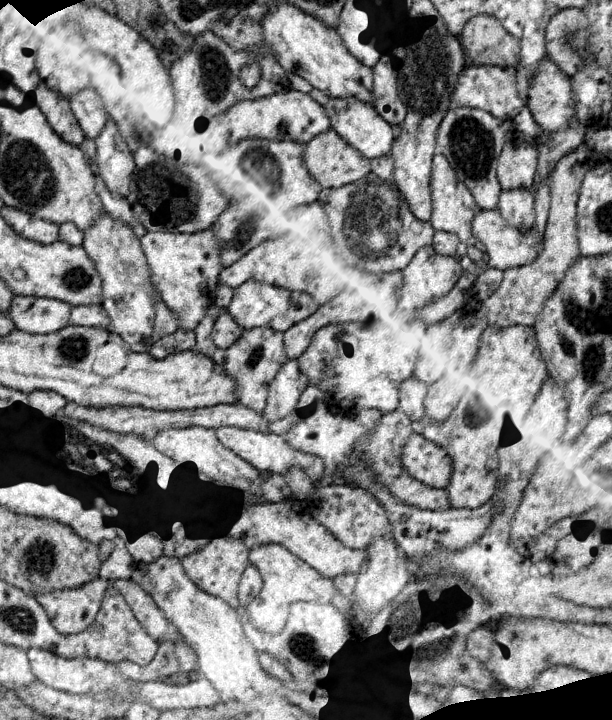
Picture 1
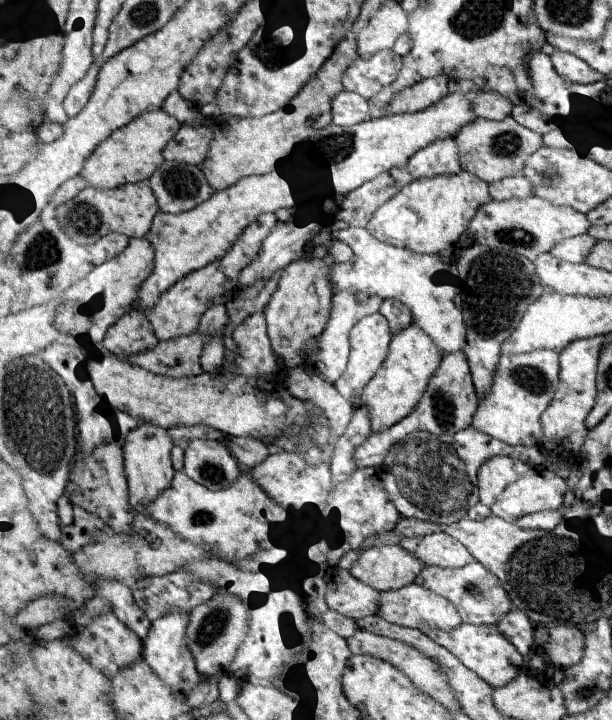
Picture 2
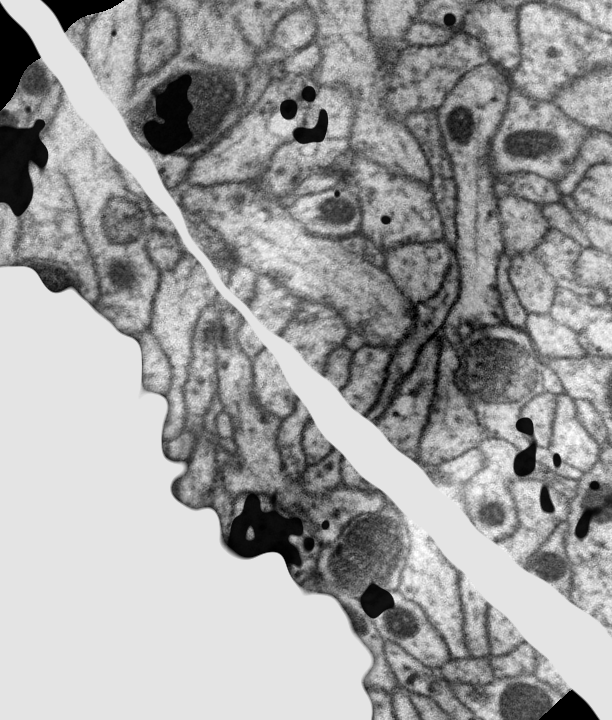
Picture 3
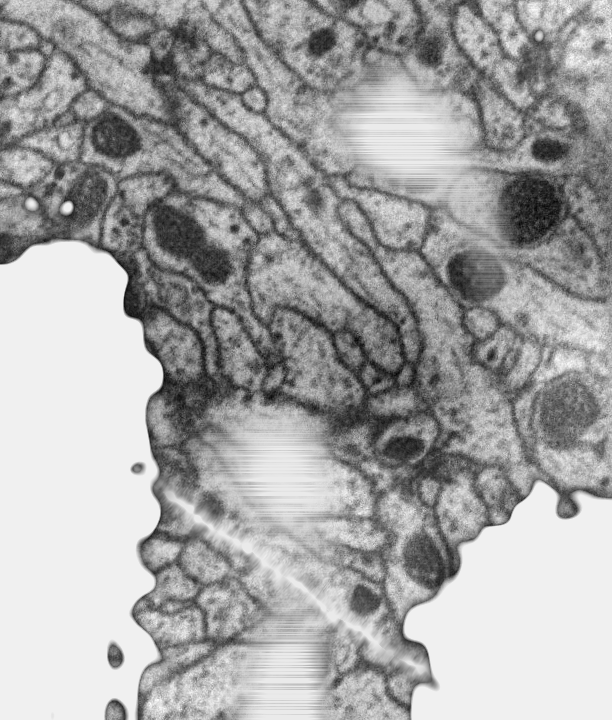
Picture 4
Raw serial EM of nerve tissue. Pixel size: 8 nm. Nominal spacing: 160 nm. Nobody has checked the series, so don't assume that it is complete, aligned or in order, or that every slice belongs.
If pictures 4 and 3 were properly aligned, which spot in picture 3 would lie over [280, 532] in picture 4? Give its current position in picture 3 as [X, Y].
[468, 245]

